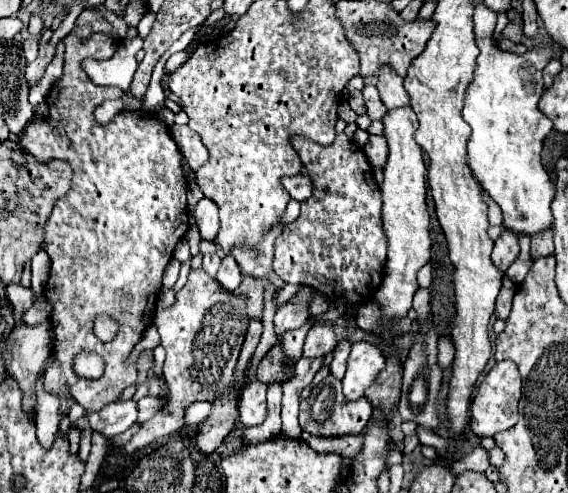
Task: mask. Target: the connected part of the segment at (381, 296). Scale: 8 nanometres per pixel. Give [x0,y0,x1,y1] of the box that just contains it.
[374,107,430,319]

